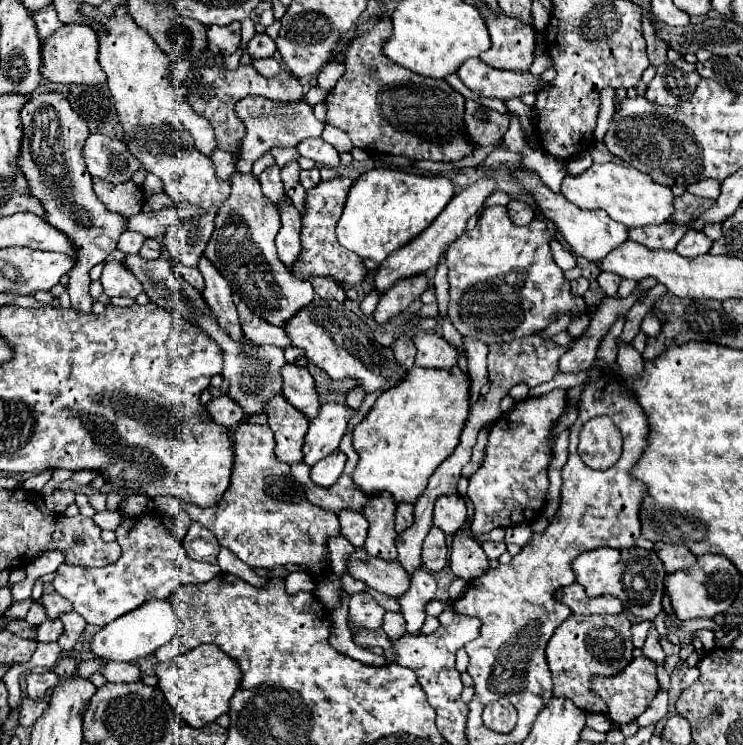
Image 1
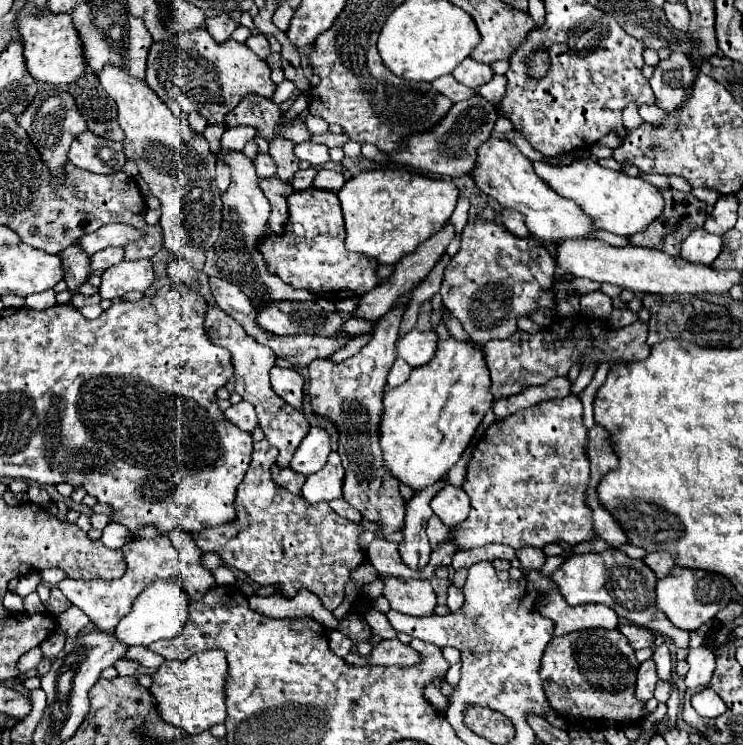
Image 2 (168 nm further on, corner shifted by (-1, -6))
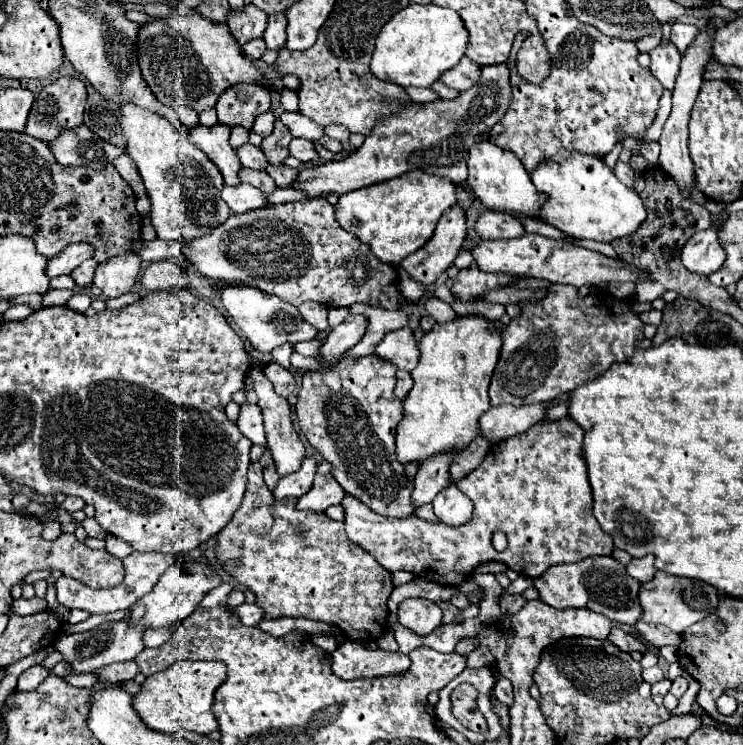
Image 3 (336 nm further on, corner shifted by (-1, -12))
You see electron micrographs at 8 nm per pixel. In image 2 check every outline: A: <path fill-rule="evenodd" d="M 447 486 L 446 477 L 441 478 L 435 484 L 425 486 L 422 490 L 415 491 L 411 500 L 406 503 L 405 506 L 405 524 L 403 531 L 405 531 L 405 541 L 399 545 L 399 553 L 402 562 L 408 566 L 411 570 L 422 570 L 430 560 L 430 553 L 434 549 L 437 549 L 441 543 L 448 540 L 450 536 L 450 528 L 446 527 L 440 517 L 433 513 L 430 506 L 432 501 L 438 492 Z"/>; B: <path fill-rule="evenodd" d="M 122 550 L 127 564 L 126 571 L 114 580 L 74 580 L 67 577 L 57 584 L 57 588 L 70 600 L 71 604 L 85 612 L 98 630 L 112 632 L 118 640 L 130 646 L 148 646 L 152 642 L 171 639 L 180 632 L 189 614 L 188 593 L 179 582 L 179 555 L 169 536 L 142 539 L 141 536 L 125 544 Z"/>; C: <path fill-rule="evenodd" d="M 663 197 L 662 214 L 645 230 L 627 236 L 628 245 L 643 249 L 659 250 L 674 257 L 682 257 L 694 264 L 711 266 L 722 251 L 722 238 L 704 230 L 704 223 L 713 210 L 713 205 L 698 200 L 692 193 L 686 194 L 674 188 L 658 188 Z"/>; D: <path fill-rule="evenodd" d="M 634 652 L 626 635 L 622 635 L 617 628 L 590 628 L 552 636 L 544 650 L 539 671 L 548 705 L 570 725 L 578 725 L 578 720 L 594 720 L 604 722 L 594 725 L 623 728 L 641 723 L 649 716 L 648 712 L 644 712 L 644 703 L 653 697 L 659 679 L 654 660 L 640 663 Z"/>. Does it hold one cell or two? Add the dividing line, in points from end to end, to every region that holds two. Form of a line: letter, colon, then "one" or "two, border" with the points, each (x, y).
A: two, border (432, 512), (427, 519), (425, 533), (433, 549)
B: two, border (177, 578), (159, 578), (150, 583), (133, 600), (131, 607), (114, 627), (113, 632)
C: two, border (703, 227), (695, 228), (683, 240), (680, 247), (680, 256)
D: two, border (640, 663), (636, 672), (634, 693), (639, 700), (645, 702)

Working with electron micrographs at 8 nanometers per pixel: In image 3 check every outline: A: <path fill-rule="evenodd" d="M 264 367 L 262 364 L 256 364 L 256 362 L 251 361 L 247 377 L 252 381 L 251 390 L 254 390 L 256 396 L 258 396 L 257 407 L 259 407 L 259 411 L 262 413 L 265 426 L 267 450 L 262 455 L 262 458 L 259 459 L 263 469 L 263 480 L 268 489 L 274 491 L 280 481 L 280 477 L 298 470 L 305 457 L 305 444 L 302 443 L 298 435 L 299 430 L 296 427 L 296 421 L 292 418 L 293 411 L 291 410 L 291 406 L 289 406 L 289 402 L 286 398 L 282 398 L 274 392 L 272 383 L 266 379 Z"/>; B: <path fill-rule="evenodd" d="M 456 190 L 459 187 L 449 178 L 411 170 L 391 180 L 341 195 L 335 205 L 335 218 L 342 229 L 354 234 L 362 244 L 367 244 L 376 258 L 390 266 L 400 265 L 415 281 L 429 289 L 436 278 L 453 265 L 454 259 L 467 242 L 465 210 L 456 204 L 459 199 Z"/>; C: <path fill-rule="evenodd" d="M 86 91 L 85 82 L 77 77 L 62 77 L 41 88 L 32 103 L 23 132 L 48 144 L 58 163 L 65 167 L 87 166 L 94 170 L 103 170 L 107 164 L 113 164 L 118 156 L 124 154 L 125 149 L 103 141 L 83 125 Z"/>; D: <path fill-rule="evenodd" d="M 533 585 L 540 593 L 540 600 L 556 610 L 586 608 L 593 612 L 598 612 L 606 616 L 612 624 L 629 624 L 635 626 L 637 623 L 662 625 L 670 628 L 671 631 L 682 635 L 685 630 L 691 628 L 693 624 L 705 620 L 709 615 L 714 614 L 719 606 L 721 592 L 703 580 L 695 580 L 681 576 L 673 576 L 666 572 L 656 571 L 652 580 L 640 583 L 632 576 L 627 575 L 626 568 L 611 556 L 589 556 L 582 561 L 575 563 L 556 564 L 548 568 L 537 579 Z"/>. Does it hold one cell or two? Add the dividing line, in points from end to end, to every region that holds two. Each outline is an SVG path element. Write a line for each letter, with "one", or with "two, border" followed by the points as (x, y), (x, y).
A: two, border (267, 448), (275, 469), (280, 476)
B: two, border (456, 205), (452, 205), (439, 217), (433, 234), (400, 264)
C: two, border (83, 125), (78, 125), (71, 130), (65, 130), (49, 145)
D: two, border (642, 583), (638, 593), (638, 602), (642, 608), (641, 620)

